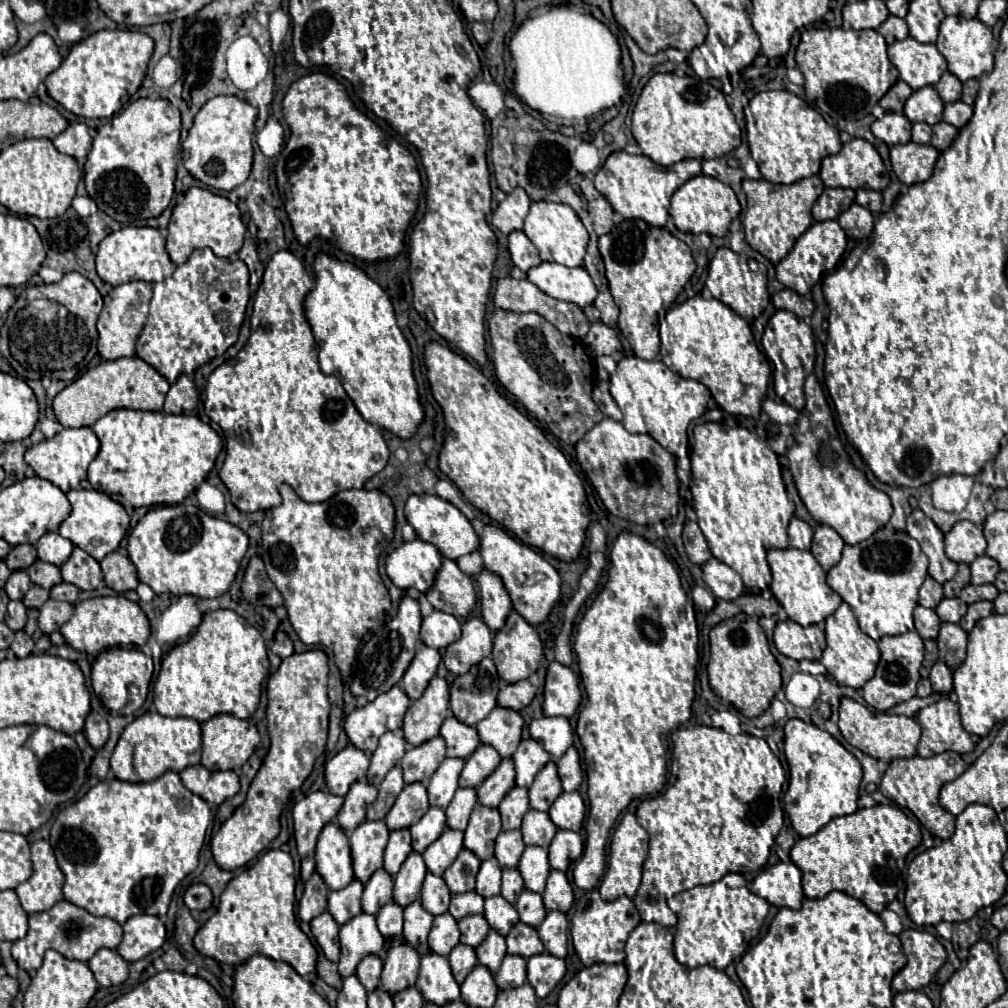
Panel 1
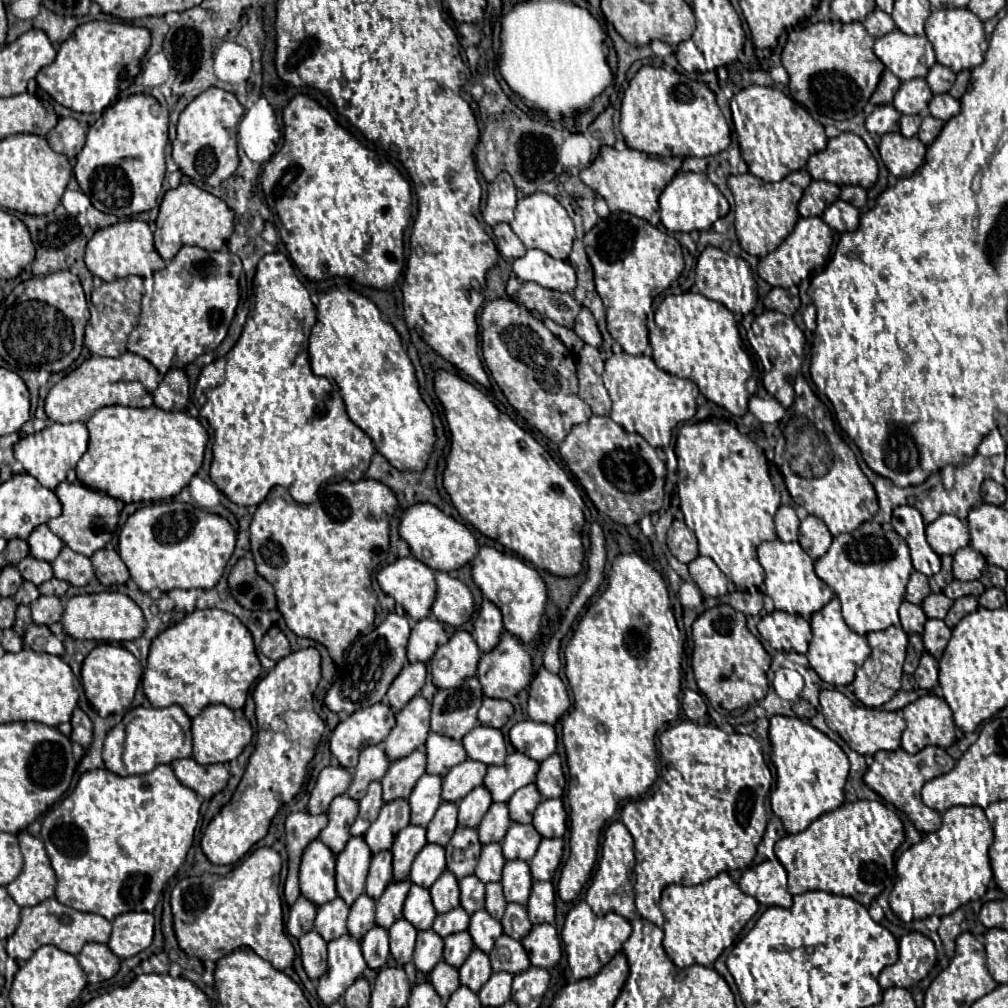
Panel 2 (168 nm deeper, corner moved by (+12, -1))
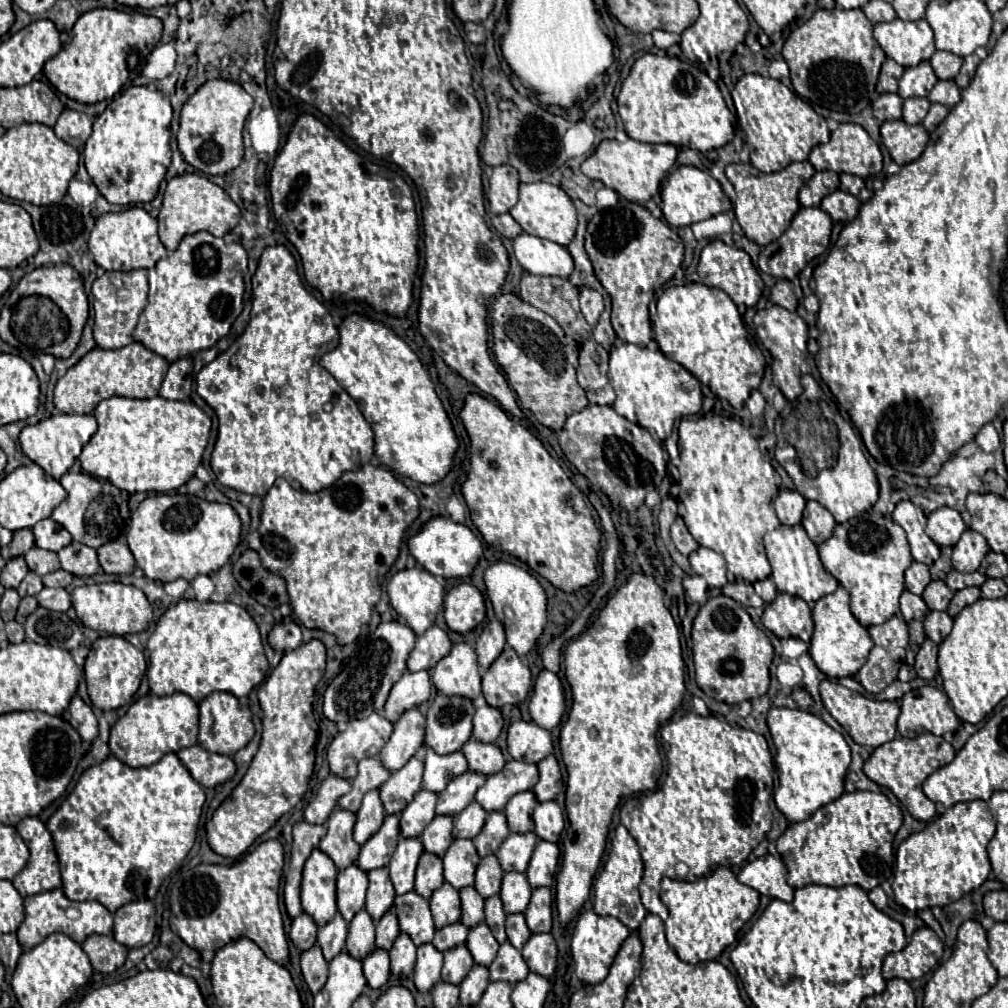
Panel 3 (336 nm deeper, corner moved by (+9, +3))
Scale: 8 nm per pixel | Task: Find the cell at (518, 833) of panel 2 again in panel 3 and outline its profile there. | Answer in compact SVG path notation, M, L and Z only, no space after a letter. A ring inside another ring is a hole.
M523 833L523 835L509 835L499 851L495 853L499 863L501 863L501 869L505 873L509 871L517 871L517 873L525 873L527 871L527 865L529 865L529 859L533 855L533 849L535 849L535 843L537 843L537 837L535 833Z

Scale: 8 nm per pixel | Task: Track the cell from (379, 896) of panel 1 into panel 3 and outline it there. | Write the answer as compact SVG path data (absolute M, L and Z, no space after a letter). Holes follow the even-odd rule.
M359 911L349 923L347 953L363 961L363 957L367 957L367 953L371 953L373 949L375 949L375 923L367 911Z

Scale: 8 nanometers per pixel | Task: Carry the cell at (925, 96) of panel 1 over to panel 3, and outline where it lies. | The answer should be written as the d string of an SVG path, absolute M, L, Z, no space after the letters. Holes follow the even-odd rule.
M921 61L915 67L907 67L903 77L899 79L899 95L907 97L927 97L933 85L937 83L937 75L933 73L929 61Z

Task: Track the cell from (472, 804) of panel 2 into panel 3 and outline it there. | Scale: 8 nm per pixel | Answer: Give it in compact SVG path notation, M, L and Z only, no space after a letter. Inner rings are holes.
M475 801L469 803L469 807L461 811L459 815L455 815L453 819L453 837L455 839L475 839L485 825L485 817L487 813L483 811L479 803Z

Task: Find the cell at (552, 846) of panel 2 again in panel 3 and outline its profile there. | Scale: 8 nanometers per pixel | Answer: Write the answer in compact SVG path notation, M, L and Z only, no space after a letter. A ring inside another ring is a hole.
M537 841L535 851L529 861L529 869L525 873L529 885L537 887L551 887L559 863L559 847L549 841Z

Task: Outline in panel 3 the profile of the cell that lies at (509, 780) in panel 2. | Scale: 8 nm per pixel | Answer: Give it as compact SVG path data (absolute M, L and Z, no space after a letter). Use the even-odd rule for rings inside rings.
M509 761L499 773L487 777L485 785L475 793L475 801L487 811L503 811L507 801L523 791L531 791L539 779L537 765L525 761Z

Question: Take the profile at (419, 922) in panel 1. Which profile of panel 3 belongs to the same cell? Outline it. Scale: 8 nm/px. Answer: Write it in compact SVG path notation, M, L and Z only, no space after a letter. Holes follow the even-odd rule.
M401 933L397 937L397 941L393 943L393 949L389 951L393 977L397 977L397 979L411 977L413 967L415 967L415 951L417 951L417 947L413 945L413 941L405 933Z

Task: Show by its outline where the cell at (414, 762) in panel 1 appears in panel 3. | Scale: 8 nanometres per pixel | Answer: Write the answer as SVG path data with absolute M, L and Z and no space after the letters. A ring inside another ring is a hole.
M413 757L403 769L391 773L391 777L379 787L379 797L389 815L401 813L421 789L423 761Z

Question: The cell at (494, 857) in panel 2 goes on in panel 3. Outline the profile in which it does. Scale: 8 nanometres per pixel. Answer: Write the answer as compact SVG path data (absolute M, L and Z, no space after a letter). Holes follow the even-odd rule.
M495 855L483 857L481 863L477 865L477 875L475 875L475 889L479 891L479 895L483 899L497 895L501 887L501 879L503 879L503 871L499 867L497 857Z

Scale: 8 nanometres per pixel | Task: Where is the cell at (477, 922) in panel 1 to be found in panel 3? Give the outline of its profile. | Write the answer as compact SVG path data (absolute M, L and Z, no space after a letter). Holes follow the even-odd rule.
M459 945L445 953L445 963L441 971L441 981L451 981L453 985L459 985L463 977L473 969L473 957L465 945Z

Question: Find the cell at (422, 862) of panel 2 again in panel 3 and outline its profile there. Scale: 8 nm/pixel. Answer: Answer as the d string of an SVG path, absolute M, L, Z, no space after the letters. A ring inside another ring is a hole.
M423 853L417 865L417 877L415 877L415 891L423 897L429 899L439 885L443 885L443 863L441 857L433 853Z

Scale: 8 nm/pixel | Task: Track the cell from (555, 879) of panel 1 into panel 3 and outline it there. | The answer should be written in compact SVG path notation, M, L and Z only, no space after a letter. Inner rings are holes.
M547 887L533 889L531 903L525 909L525 921L531 933L551 931L551 891Z

